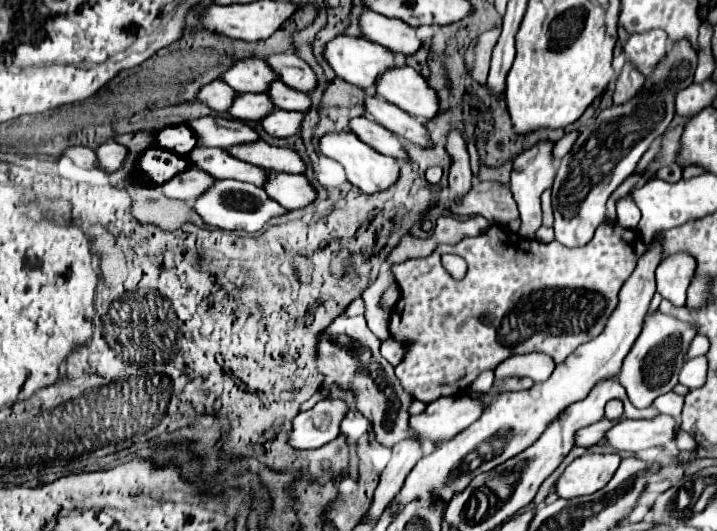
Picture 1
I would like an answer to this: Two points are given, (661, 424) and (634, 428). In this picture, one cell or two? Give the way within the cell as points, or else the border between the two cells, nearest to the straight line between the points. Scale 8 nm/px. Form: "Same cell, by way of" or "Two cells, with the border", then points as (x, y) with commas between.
Same cell, by way of (647, 426)

